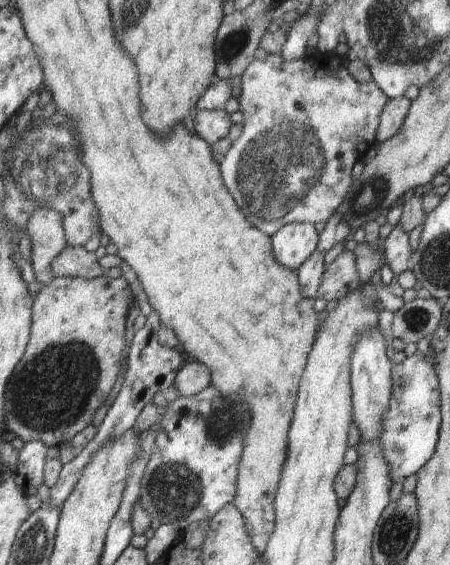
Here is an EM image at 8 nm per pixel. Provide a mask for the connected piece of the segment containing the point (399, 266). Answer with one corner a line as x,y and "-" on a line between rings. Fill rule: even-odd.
394,225
393,230
385,239
381,252
394,276
402,275
409,268
408,260
412,254
408,233

